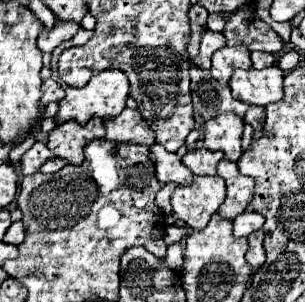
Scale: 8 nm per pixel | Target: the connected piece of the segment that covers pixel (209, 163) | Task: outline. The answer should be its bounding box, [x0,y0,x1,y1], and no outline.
[182,148,224,176]

